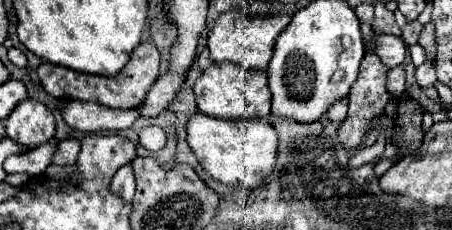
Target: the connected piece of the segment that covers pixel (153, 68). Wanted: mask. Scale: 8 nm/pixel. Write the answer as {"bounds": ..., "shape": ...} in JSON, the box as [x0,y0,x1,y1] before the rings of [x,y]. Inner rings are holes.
{"bounds":[37,40,159,108],"shape":[[[151,40],[141,42],[135,52],[131,54],[131,60],[123,68],[123,72],[115,78],[103,78],[103,76],[87,76],[81,72],[73,72],[71,68],[63,68],[57,64],[43,62],[37,68],[39,82],[43,90],[59,100],[83,100],[83,102],[95,102],[109,108],[139,108],[153,86],[153,82],[159,78],[159,52]]]}

